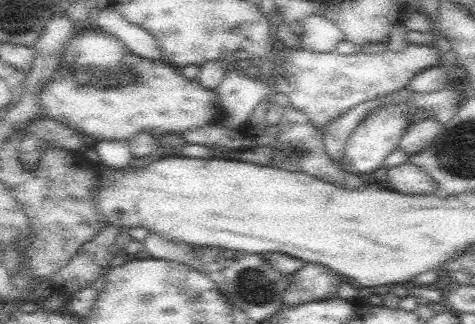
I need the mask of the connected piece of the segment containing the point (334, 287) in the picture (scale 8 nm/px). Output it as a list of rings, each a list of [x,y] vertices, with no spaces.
[[[305,262],[298,273],[289,277],[284,306],[303,305],[338,295],[341,276],[319,263]]]

